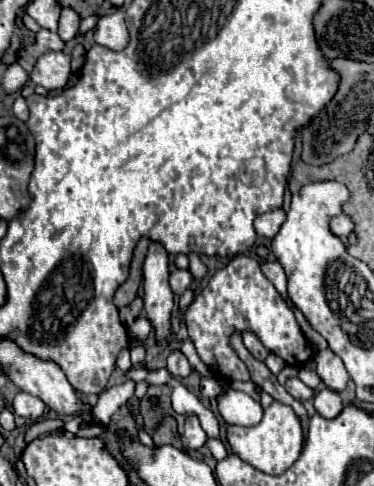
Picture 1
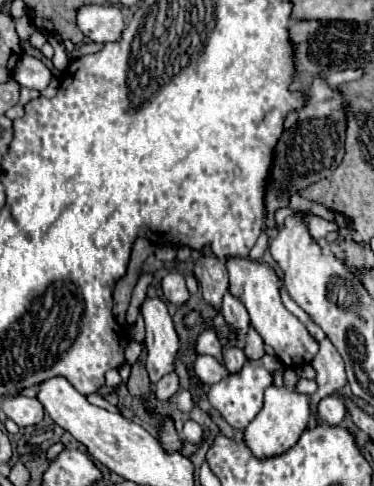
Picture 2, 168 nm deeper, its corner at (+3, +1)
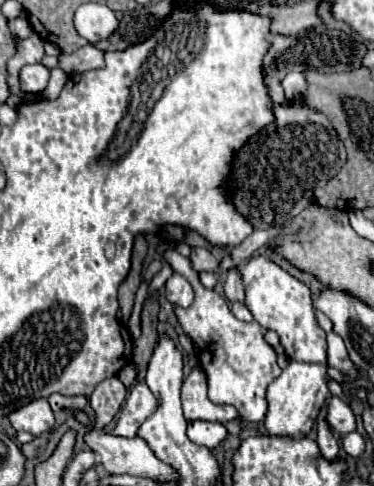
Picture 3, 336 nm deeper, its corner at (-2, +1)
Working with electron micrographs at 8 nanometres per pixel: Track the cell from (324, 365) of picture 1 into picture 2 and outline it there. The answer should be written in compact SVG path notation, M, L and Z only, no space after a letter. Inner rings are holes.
M325 338L321 342L321 348L319 348L319 352L317 352L317 356L311 364L317 370L317 384L319 384L317 392L311 396L311 410L315 414L317 424L321 424L321 418L317 416L319 400L323 400L325 396L331 396L337 390L341 390L347 384L347 376L345 376L343 360L341 360L337 348L329 342L329 338Z

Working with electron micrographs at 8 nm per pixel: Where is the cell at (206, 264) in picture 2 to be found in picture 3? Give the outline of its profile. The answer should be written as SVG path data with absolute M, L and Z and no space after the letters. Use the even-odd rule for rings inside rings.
M192 248L190 262L196 272L214 272L220 266L220 262L206 248Z

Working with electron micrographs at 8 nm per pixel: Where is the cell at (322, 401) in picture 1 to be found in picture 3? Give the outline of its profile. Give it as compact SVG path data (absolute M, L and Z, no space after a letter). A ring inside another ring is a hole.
M332 396L330 404L328 404L328 418L326 420L340 434L348 434L348 432L356 430L356 418L354 418L352 408L344 400L340 400L338 396Z

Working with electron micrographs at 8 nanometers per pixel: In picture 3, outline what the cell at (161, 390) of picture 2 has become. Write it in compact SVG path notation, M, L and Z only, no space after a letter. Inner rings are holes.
M136 382L132 386L132 390L126 396L124 408L120 412L120 420L114 428L114 434L120 436L136 436L138 426L150 416L154 414L154 410L158 408L158 400L154 398L154 394L150 394L150 388L146 386L146 382Z

